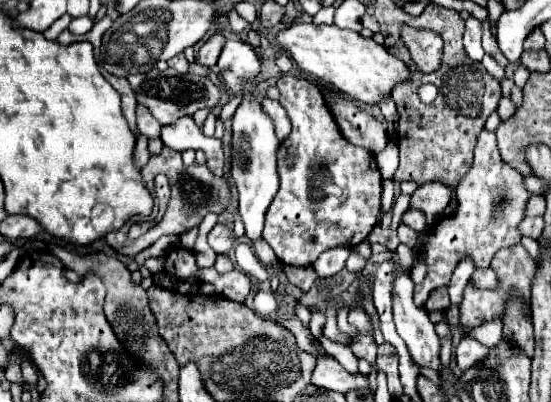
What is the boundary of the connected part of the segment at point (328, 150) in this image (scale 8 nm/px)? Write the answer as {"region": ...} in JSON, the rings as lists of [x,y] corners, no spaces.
{"region":[[[283,74],[277,80],[277,88],[281,92],[279,102],[293,122],[293,132],[277,152],[281,184],[267,210],[263,238],[277,254],[279,262],[309,266],[321,252],[337,246],[353,248],[369,236],[381,210],[383,180],[375,156],[341,138],[313,82]]]}

